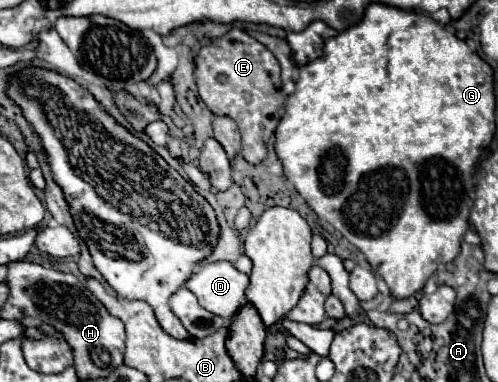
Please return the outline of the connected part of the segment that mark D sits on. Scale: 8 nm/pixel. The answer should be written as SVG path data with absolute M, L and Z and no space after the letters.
M213 262L193 274L185 286L197 296L205 310L221 316L229 324L247 304L247 284L249 276L239 272L231 262Z

